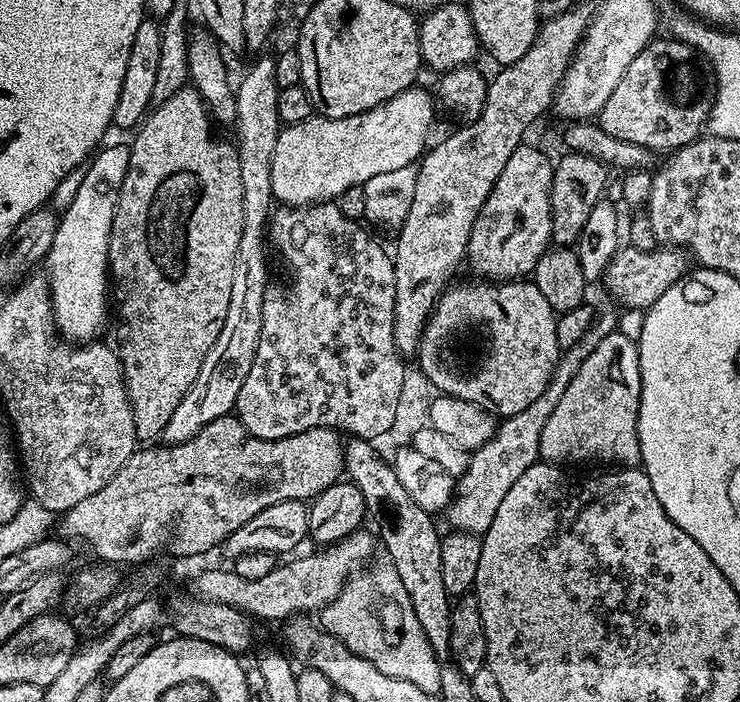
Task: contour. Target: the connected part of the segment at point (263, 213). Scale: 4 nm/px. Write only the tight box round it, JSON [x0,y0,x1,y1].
[162,55,281,445]

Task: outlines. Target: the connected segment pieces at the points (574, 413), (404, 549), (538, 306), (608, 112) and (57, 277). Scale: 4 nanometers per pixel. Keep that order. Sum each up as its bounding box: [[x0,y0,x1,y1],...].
[[540,331,640,468],[344,438,453,661],[418,278,562,418],[598,39,716,154],[46,143,130,342]]

